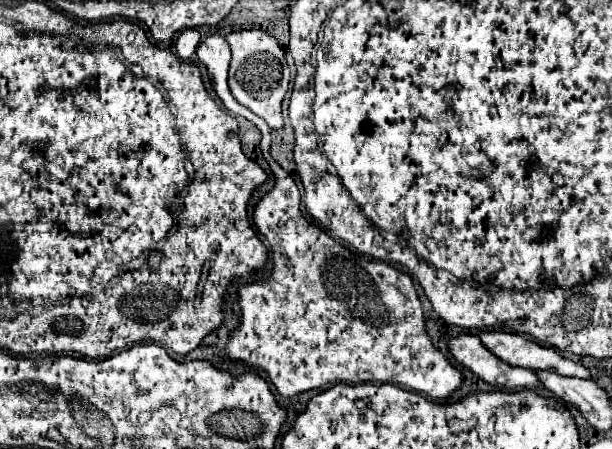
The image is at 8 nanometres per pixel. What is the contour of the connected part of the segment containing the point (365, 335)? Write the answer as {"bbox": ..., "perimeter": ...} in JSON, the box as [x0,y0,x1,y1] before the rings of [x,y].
{"bbox":[197,34,463,400],"perimeter":[[[219,34],[203,38],[203,42],[197,46],[197,58],[207,68],[207,74],[213,82],[213,90],[217,92],[225,108],[235,116],[243,116],[251,120],[259,128],[261,132],[259,148],[275,178],[275,186],[255,204],[253,210],[253,222],[269,242],[273,268],[269,276],[249,282],[237,290],[241,322],[231,332],[229,342],[225,346],[227,358],[233,364],[245,364],[249,368],[265,370],[281,396],[295,396],[337,382],[345,382],[345,384],[389,382],[389,384],[399,384],[407,390],[427,394],[433,400],[447,400],[455,390],[461,388],[463,378],[461,372],[449,362],[449,358],[443,352],[439,352],[439,348],[431,342],[425,330],[423,308],[417,298],[411,276],[403,274],[401,270],[385,262],[351,252],[349,248],[327,236],[319,226],[303,218],[299,208],[301,196],[295,180],[269,154],[269,146],[271,146],[269,126],[265,126],[265,122],[261,122],[261,118],[257,118],[249,108],[241,106],[229,92],[227,70],[229,70],[231,50],[227,40]]]}

